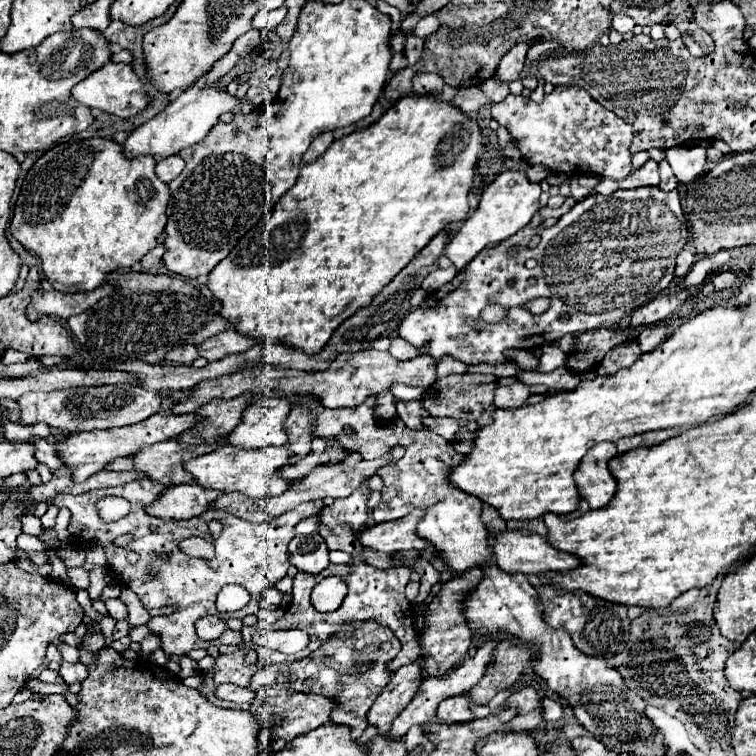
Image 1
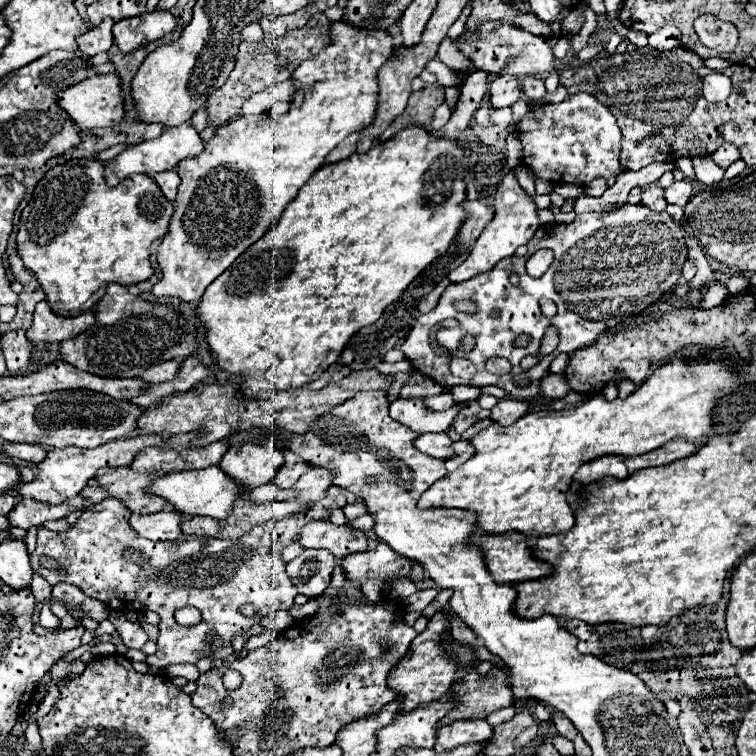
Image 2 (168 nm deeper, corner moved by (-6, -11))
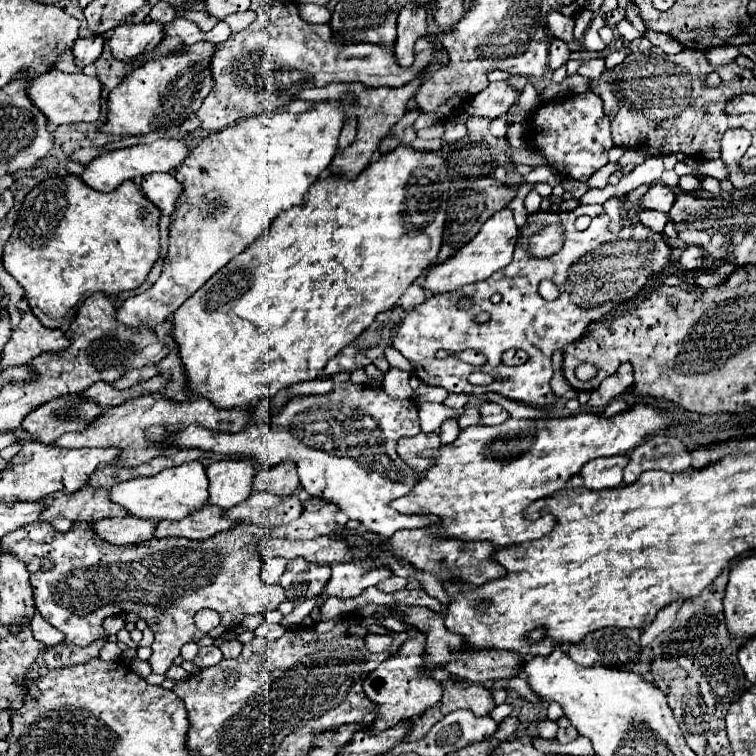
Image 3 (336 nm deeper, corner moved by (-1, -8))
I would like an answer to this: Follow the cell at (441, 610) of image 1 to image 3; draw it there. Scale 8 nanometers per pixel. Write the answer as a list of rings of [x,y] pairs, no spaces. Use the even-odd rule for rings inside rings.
[[[423,633],[411,635],[393,657],[383,661],[379,665],[379,669],[375,669],[373,673],[369,673],[365,677],[363,691],[377,705],[377,717],[373,719],[373,725],[369,727],[371,733],[385,731],[401,721],[423,715],[429,707],[433,707],[435,703],[441,701],[443,691],[441,691],[439,683],[435,679],[423,675],[423,669],[421,669],[423,647],[425,647],[425,635]]]

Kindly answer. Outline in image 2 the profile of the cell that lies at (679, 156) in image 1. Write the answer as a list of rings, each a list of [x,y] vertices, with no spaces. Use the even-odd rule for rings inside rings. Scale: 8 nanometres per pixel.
[[[682,178],[664,190],[666,202],[678,204],[678,206],[686,206],[686,202],[692,198],[692,194],[694,194],[694,186],[692,186],[690,178]]]

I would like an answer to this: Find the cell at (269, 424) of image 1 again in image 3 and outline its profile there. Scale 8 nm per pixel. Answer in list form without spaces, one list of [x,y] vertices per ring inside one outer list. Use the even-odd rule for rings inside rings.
[[[221,459],[207,467],[207,479],[209,479],[209,505],[217,505],[219,509],[231,509],[239,503],[243,503],[251,495],[251,483],[255,477],[255,465],[251,461],[233,461],[233,459]]]

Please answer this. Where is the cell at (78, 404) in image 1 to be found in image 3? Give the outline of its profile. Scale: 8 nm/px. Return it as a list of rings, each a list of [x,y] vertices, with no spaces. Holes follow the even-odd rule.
[[[81,395],[57,397],[23,419],[23,429],[39,443],[53,443],[63,433],[83,431],[105,409],[93,401],[81,399]]]

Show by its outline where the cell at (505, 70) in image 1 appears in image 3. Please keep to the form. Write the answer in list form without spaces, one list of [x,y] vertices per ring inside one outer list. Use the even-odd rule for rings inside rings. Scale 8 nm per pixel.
[[[489,83],[487,89],[477,93],[469,107],[467,113],[473,117],[487,117],[487,119],[497,119],[509,111],[509,107],[517,101],[517,91],[505,83]]]

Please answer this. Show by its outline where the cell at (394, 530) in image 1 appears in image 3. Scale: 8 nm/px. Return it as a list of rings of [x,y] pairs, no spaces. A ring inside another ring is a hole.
[[[351,561],[351,563],[335,563],[331,567],[333,577],[329,579],[329,583],[325,585],[317,605],[313,607],[313,611],[309,613],[309,617],[317,623],[321,621],[321,605],[329,599],[329,597],[339,597],[339,599],[351,599],[361,595],[367,587],[377,585],[385,579],[389,579],[393,573],[385,567],[377,567],[373,565],[373,561]]]

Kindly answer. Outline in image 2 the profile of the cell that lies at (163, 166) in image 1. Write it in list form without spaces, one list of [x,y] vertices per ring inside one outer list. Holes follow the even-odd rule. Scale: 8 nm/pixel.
[[[168,170],[168,172],[160,172],[154,176],[156,184],[162,188],[164,196],[172,202],[176,198],[176,192],[178,192],[178,186],[180,186],[180,176],[176,170]]]

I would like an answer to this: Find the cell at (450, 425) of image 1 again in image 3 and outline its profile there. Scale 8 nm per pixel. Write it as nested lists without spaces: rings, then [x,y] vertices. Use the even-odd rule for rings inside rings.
[[[419,433],[419,435],[413,435],[413,437],[401,437],[399,443],[397,443],[397,455],[417,473],[423,473],[425,469],[429,469],[429,459],[423,459],[419,457],[421,451],[425,449],[433,449],[433,447],[439,447],[441,441],[439,441],[439,435],[437,433]]]

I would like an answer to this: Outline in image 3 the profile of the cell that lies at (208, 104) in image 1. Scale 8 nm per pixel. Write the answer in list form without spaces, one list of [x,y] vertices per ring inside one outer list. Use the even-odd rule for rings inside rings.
[[[157,139],[151,145],[135,145],[135,147],[117,149],[117,151],[109,151],[105,155],[99,155],[85,167],[85,171],[79,177],[91,189],[101,191],[101,193],[109,193],[109,191],[117,189],[127,179],[133,181],[133,179],[145,177],[149,173],[171,173],[171,171],[177,169],[177,165],[181,165],[181,161],[187,155],[189,155],[189,149],[187,149],[187,145],[183,141],[177,141],[177,139]]]

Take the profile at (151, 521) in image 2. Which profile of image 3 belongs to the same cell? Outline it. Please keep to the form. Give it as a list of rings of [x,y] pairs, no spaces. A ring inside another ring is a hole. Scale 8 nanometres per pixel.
[[[115,517],[115,519],[101,519],[95,523],[91,521],[89,527],[105,543],[131,545],[131,543],[149,541],[153,537],[155,523],[149,519],[137,519],[137,517]]]

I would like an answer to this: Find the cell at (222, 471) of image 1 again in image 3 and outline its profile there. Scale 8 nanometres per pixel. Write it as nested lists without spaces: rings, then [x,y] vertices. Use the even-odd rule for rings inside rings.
[[[195,461],[195,463],[183,463],[179,467],[165,469],[153,477],[137,477],[119,483],[109,491],[109,499],[121,505],[123,509],[127,509],[131,517],[149,519],[149,521],[161,521],[161,519],[177,521],[181,517],[187,517],[187,513],[191,513],[193,509],[207,505],[207,497],[209,497],[207,487],[209,481],[205,475],[205,467],[199,461]]]

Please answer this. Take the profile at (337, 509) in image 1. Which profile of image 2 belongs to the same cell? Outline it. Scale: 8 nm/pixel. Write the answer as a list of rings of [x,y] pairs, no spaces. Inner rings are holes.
[[[318,520],[304,526],[298,542],[304,548],[326,548],[336,558],[344,558],[352,552],[362,552],[368,548],[368,536],[362,530],[350,528],[348,524],[336,526],[330,520]]]

